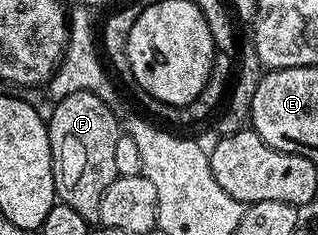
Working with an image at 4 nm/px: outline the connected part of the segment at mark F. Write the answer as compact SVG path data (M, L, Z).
M73 92L54 105L47 122L47 135L58 201L81 212L83 218L98 219L101 196L105 196L105 188L119 177L113 147L121 133L121 122L115 119L109 103L93 92Z

